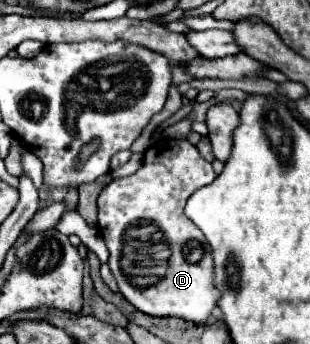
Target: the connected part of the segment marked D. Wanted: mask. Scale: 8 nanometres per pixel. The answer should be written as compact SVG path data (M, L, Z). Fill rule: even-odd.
M168 139L150 145L140 169L128 177L112 179L98 195L98 229L108 245L108 265L116 277L120 293L142 313L154 317L180 317L204 325L218 305L220 293L212 283L212 249L204 233L184 215L186 199L216 177L212 165L186 139Z

